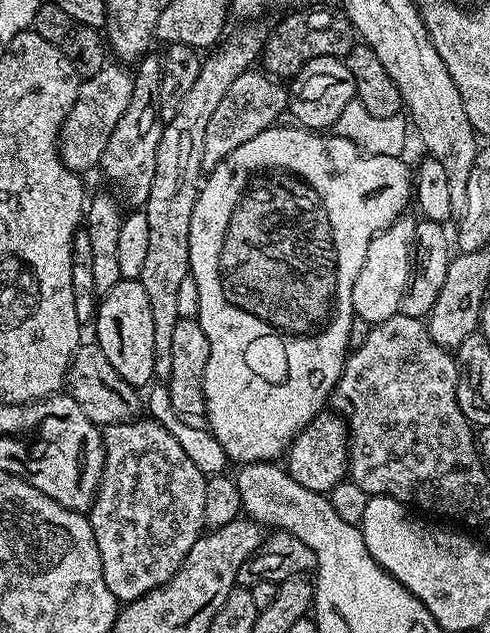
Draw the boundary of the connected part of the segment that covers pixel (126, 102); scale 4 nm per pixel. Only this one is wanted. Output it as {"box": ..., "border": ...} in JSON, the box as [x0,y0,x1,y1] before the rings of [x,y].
{"box":[60,63,133,175],"border":[[[105,63],[102,71],[81,80],[78,99],[60,128],[60,159],[68,169],[81,175],[87,174],[87,169],[95,170],[99,166],[106,143],[110,143],[110,135],[114,135],[114,127],[118,127],[118,119],[122,119],[126,107],[130,107],[133,74],[119,69],[124,68],[119,64],[112,64]]]}

